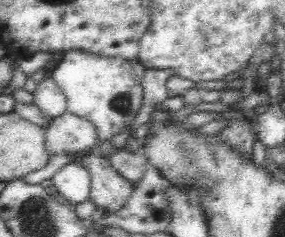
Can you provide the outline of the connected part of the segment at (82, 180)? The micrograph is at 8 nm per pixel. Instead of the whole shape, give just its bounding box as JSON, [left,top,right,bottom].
[50,161,91,205]

